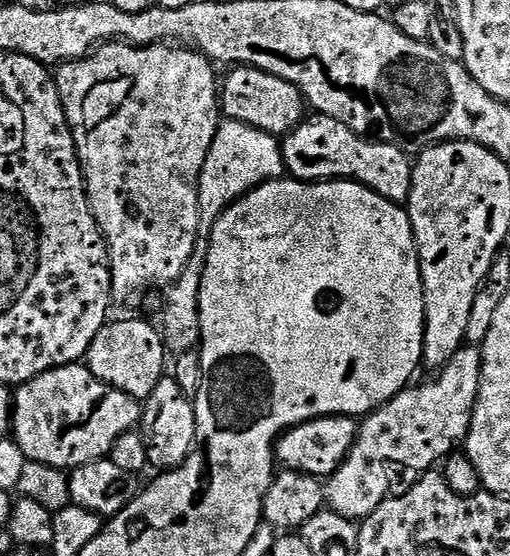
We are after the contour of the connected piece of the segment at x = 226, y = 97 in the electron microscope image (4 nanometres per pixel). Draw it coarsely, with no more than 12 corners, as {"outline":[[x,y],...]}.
{"outline":[[236,65],[223,76],[220,110],[277,137],[305,122],[290,81]]}

